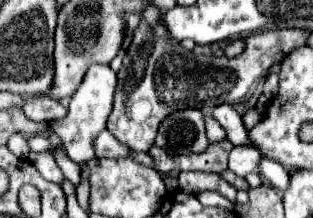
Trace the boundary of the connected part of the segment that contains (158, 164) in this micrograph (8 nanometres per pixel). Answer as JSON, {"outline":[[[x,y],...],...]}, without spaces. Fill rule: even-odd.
{"outline":[[[153,146],[153,148],[149,150],[149,154],[155,158],[155,168],[157,168],[159,172],[171,172],[173,168],[177,168],[177,160],[175,160],[173,156],[169,156],[167,152],[163,152],[163,148]]]}

